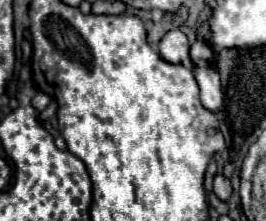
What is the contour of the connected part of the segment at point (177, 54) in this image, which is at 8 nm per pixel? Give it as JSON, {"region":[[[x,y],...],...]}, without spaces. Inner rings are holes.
{"region":[[[171,30],[159,42],[159,54],[171,64],[181,64],[183,58],[189,58],[189,40],[181,30]]]}

